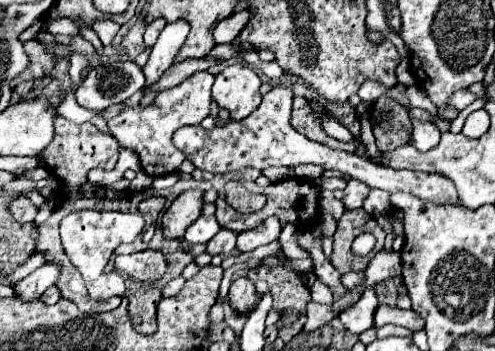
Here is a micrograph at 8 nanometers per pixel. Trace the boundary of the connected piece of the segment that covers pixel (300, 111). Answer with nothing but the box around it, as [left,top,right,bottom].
[291,97,355,151]

